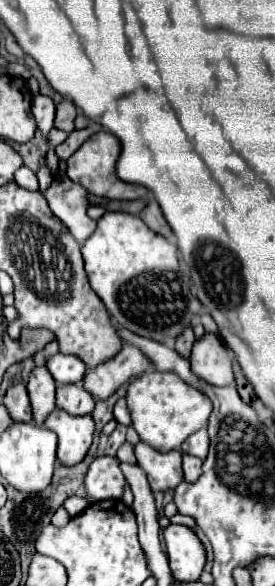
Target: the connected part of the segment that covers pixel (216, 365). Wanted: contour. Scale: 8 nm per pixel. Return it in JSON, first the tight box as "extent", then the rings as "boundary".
{"extent":[191,334,233,386],"boundary":[[[203,334],[191,350],[191,370],[211,386],[233,384],[233,352],[217,334]]]}

